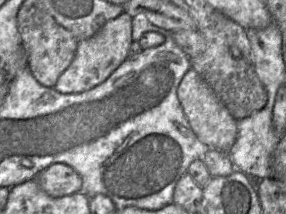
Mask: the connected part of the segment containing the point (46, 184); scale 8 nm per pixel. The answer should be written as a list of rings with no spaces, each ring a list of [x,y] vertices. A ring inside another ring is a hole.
[[[54,163],[34,178],[38,186],[52,197],[78,193],[82,189],[81,176],[70,166]]]

